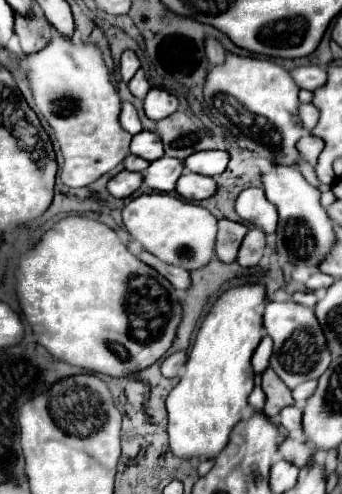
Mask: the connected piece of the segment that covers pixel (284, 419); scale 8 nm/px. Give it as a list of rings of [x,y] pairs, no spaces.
[[[286,407],[286,409],[280,413],[280,423],[282,423],[292,435],[302,437],[302,411],[300,411],[300,407]]]

